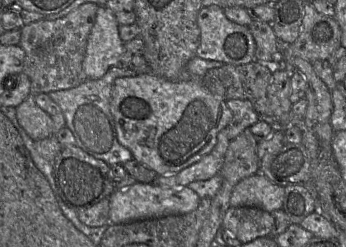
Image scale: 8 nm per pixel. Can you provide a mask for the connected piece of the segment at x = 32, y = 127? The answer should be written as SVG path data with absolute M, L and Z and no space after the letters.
M31 94L18 107L17 119L27 135L34 141L53 136L53 121L35 102Z

